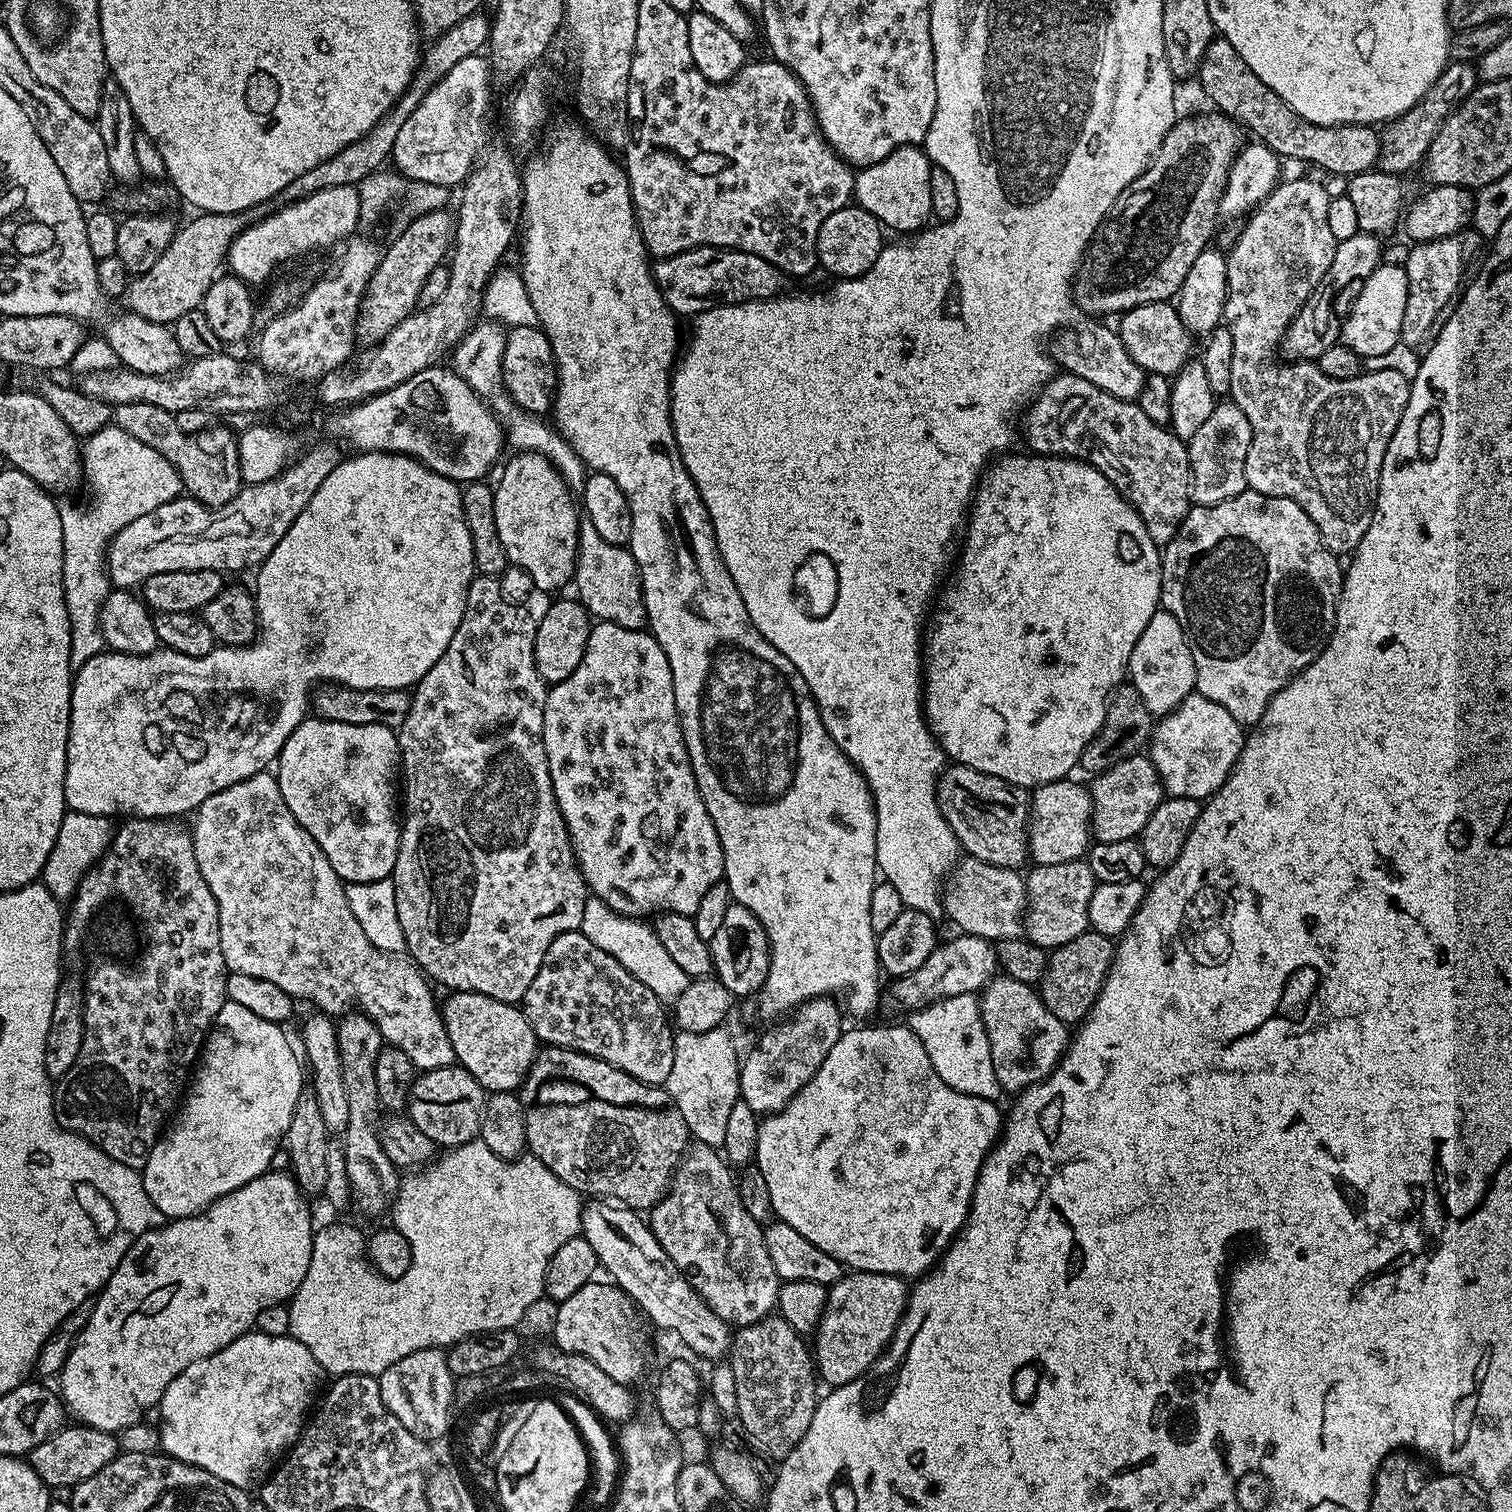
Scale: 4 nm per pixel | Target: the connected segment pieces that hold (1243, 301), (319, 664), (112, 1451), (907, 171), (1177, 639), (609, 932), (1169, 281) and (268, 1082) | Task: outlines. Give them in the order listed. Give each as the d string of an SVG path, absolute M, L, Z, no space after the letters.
M1287 180L1277 184L1273 192L1261 201L1255 211L1247 217L1247 220L1249 219L1248 225L1245 226L1240 236L1238 234L1235 242L1231 245L1230 251L1232 253L1229 251L1226 256L1228 262L1228 297L1226 298L1222 324L1223 327L1230 330L1230 339L1234 342L1234 359L1230 365L1228 396L1231 403L1236 404L1238 410L1242 410L1242 414L1246 414L1247 420L1250 421L1250 430L1252 431L1250 454L1246 454L1248 488L1253 492L1261 492L1267 496L1285 496L1298 502L1298 506L1302 506L1302 510L1306 510L1306 514L1310 514L1314 526L1318 526L1320 536L1330 551L1337 554L1343 554L1343 552L1344 554L1351 554L1358 546L1358 542L1362 542L1362 534L1366 534L1366 526L1370 526L1372 508L1376 505L1376 495L1380 485L1382 458L1386 454L1390 438L1406 410L1406 402L1410 398L1412 385L1406 378L1402 378L1402 374L1398 374L1398 370L1364 372L1353 380L1335 380L1334 378L1326 378L1326 374L1322 374L1322 370L1315 362L1272 364L1276 352L1278 356L1284 331L1288 329L1292 319L1298 315L1301 306L1306 302L1306 298L1310 298L1310 294L1316 289L1318 282L1322 282L1322 274L1326 274L1326 270L1330 270L1330 262L1334 262L1334 250L1338 243L1330 232L1330 225L1326 218L1329 202L1327 187L1321 181L1319 184L1316 180Z
M362 452L352 454L349 460L348 457L341 459L340 464L334 466L334 470L330 470L330 474L326 474L326 482L322 482L322 486L318 486L318 490L315 492L314 498L310 498L306 510L302 510L302 514L298 514L298 518L294 518L294 526L290 526L290 530L286 530L282 542L278 542L278 546L274 546L272 553L266 557L263 564L259 565L258 571L255 573L257 576L254 595L256 597L258 638L253 640L251 644L247 646L217 646L213 648L210 654L199 656L198 658L190 658L186 654L178 654L174 650L163 646L145 656L127 656L121 652L105 650L98 653L94 658L90 658L90 662L86 662L81 668L75 669L72 677L70 730L68 731L68 753L66 754L66 778L64 779L65 805L73 812L98 814L109 818L117 818L116 816L120 816L119 818L180 818L183 812L188 812L188 814L195 813L200 804L206 802L206 798L210 798L214 794L218 794L222 790L226 790L254 774L265 771L279 757L286 738L290 738L292 731L309 715L310 697L317 686L323 685L325 682L329 684L344 684L347 688L357 688L359 692L362 690L386 690L387 688L408 690L415 686L426 674L426 670L430 670L430 666L434 666L434 662L438 662L438 658L442 658L446 646L450 646L450 638L454 638L454 630L458 630L458 626L462 622L462 614L466 610L468 587L472 577L477 575L476 563L474 562L474 542L470 538L470 526L466 526L464 507L462 506L463 497L461 485L457 481L446 478L437 472L431 472L425 464L421 464L413 456L403 456L397 452Z
M79 1422L71 1426L59 1428L54 1435L46 1438L46 1442L42 1442L42 1446L34 1446L34 1450L26 1457L34 1474L38 1474L38 1478L42 1478L42 1482L52 1490L71 1490L86 1482L86 1478L94 1478L94 1474L98 1474L98 1470L102 1470L102 1466L110 1463L121 1451L120 1444L116 1441L119 1439L113 1433L86 1428Z
M906 144L903 148L895 148L882 158L882 162L874 162L855 173L856 181L852 187L855 203L862 210L874 214L885 229L915 234L933 219L930 206L930 174L933 167L923 147Z
M1157 610L1147 624L1144 636L1138 638L1134 650L1136 652L1130 654L1127 679L1138 690L1138 694L1142 694L1142 702L1146 702L1146 710L1153 717L1159 718L1173 712L1187 696L1196 691L1194 658L1190 654L1186 634L1174 614Z
M589 895L582 909L582 922L578 931L590 938L598 950L606 950L606 954L618 958L618 962L622 962L622 966L626 966L626 970L630 970L630 974L642 982L642 986L654 990L662 1002L675 1002L686 990L690 977L686 970L682 970L682 966L678 966L678 962L674 962L674 958L670 958L666 946L658 942L658 934L651 923L635 916L619 916L604 905L602 898Z
M1208 110L1205 116L1177 119L1164 135L1148 168L1117 198L1100 229L1092 235L1072 285L1072 299L1079 311L1081 308L1092 318L1104 318L1100 316L1108 316L1111 312L1123 314L1134 306L1179 297L1182 282L1186 282L1186 274L1190 274L1190 266L1194 266L1198 254L1213 243L1216 220L1220 216L1220 199L1232 163L1242 147L1240 132L1241 125L1215 110Z
M228 1000L222 1006L222 1010L218 1010L216 1021L212 1023L212 1027L202 1045L202 1051L198 1057L198 1067L194 1072L194 1079L187 1085L186 1091L182 1096L182 1103L171 1121L171 1124L173 1123L172 1129L170 1129L170 1124L167 1131L156 1141L156 1145L150 1150L150 1158L142 1170L146 1194L150 1194L150 1202L154 1202L154 1206L158 1208L165 1218L193 1216L199 1212L205 1212L218 1198L222 1198L226 1194L246 1186L246 1182L258 1178L262 1173L269 1171L273 1167L272 1159L276 1156L276 1147L278 1149L281 1147L288 1127L291 1124L291 1115L294 1114L295 1103L298 1102L300 1092L306 1087L306 1072L302 1067L301 1057L298 1052L298 1057L296 1057L296 1052L292 1049L292 1044L288 1041L288 1036L283 1032L284 1030L279 1024L266 1022L266 1018L258 1018L258 1014L246 1010L246 1006L238 1006L238 1002L233 1000Z

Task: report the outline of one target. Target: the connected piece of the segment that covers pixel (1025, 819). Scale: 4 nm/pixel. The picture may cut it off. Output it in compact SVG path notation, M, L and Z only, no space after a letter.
M953 763L945 767L940 774L940 780L936 784L936 801L942 810L942 818L954 830L956 843L964 848L969 857L982 862L990 862L994 866L1003 868L1023 869L1028 854L1028 825L1030 823L1030 796L1017 784L1006 782L1002 778L994 778L990 774L982 774L982 770L974 770L965 764Z

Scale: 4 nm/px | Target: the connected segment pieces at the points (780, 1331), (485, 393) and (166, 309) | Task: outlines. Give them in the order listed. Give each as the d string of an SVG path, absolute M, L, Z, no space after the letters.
M779 1314L765 1316L764 1319L745 1324L732 1337L730 1363L737 1382L736 1416L742 1422L746 1434L762 1449L762 1454L770 1462L779 1462L802 1442L802 1434L806 1434L806 1426L810 1426L810 1418L814 1418L818 1391L818 1373L814 1367L814 1356L806 1345L805 1337L799 1336Z
M480 323L469 328L462 339L464 344L480 344L476 348L476 353L469 358L468 365L462 368L462 375L465 382L480 395L480 399L492 409L493 414L500 421L509 449L512 448L516 452L542 453L560 471L562 478L568 483L573 493L583 493L584 481L586 479L586 465L584 461L578 458L576 451L560 437L560 433L556 431L551 423L545 422L543 424L540 421L543 419L539 415L524 411L504 391L502 354L504 353L505 329L498 323Z
M259 207L249 208L247 212L218 214L205 212L196 214L189 224L181 223L176 229L170 246L141 276L135 277L122 297L123 307L150 322L165 326L175 324L182 314L200 308L204 295L211 284L221 275L222 265L228 259L228 251L239 232L261 219Z

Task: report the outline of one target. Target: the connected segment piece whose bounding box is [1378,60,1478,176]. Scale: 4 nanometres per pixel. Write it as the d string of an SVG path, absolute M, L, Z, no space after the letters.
M1452 60L1446 65L1443 74L1437 78L1434 86L1430 86L1430 90L1426 90L1426 94L1418 103L1410 106L1406 114L1389 120L1379 129L1379 171L1400 176L1410 171L1415 164L1417 167L1430 150L1430 142L1434 142L1438 130L1442 130L1442 122L1446 122L1448 115L1463 104L1464 99L1476 89L1477 83L1478 68L1475 63L1467 60Z

